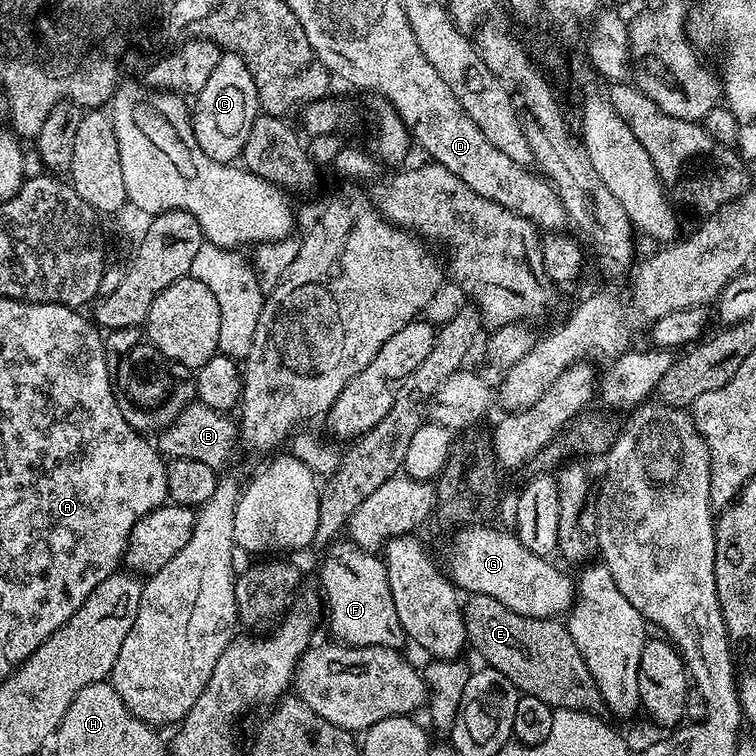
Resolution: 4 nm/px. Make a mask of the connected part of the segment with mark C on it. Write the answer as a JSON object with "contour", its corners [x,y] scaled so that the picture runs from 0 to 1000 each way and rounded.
{"contour":[[[298,67],[272,114],[258,123],[257,132],[259,143],[257,138],[253,144],[254,171],[262,193],[267,193],[270,202],[290,217],[316,213],[323,205],[325,183],[331,183],[331,172],[347,148],[336,103],[323,78],[313,69]]]}

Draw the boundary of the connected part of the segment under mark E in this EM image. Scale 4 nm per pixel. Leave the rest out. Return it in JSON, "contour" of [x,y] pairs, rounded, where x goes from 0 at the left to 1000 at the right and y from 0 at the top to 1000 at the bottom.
{"contour":[[[620,787],[612,795],[611,808],[614,812],[614,827],[619,840],[620,853],[642,873],[646,884],[659,886],[680,909],[688,911],[696,921],[705,921],[717,929],[722,929],[731,939],[737,937],[753,937],[754,939],[770,939],[794,944],[800,940],[799,925],[765,860],[759,854],[759,844],[754,839],[750,824],[731,817],[701,817],[690,812],[680,812],[664,796],[659,796],[647,788]]]}

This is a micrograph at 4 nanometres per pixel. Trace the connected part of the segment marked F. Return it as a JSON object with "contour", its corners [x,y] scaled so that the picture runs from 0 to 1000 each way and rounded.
{"contour":[[[459,712],[446,713],[433,721],[429,747],[423,751],[423,778],[427,798],[431,800],[431,825],[450,849],[480,849],[499,852],[507,857],[533,858],[537,852],[534,829],[526,823],[526,807],[521,807],[521,791],[516,791],[513,755],[501,734],[479,728]]]}

